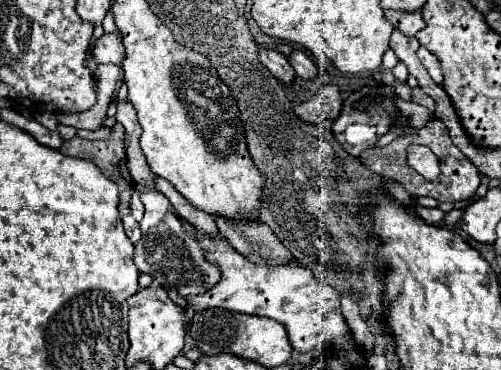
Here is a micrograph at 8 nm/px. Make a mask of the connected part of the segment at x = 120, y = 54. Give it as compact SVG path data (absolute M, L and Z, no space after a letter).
M120 32L114 34L102 34L94 44L94 60L96 64L120 64L124 60L124 46Z

